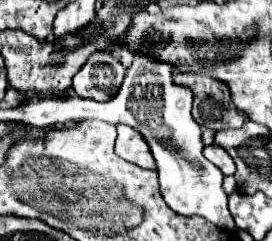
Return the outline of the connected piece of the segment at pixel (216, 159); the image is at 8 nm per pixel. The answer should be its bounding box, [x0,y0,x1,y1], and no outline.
[204,144,236,174]

